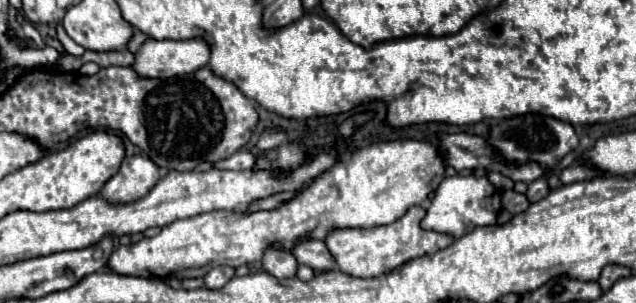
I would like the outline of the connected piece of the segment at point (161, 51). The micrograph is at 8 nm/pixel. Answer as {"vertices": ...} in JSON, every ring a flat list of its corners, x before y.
{"vertices":[[182,39,182,41,144,41,142,49,136,53,132,69,140,77,176,77,194,73,208,65,210,47,204,39]]}

